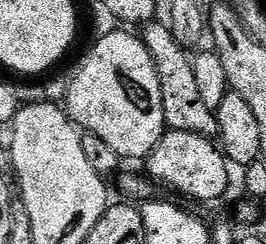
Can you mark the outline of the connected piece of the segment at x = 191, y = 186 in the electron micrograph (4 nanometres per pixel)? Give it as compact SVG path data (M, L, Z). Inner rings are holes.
M166 130L159 145L155 145L155 149L147 157L148 163L147 175L154 184L166 183L171 190L178 191L197 203L213 203L229 191L231 167L225 158L225 152L213 139L199 133Z

